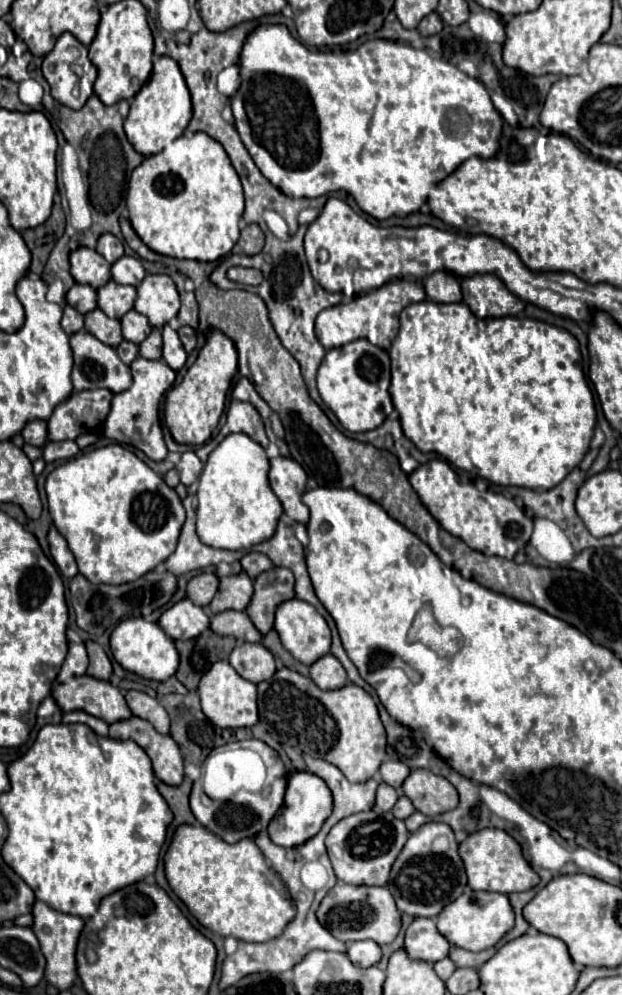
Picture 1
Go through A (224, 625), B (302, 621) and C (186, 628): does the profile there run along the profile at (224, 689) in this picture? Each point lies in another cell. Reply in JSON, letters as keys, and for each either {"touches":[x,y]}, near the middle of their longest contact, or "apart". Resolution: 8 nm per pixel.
{"A":"apart","B":"apart","C":"apart"}

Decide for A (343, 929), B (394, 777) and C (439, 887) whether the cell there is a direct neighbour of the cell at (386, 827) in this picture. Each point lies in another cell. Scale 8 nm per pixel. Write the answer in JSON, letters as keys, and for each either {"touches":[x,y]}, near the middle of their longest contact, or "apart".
{"A":{"touches":[361,884]},"B":"apart","C":{"touches":[396,858]}}

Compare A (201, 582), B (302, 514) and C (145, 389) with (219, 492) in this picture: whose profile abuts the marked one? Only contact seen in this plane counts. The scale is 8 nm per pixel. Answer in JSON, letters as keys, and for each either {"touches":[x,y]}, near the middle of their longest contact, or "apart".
{"A":"apart","B":{"touches":[272,489]},"C":"apart"}

